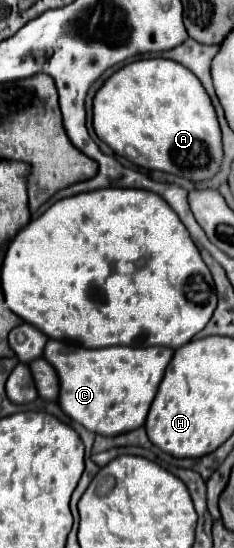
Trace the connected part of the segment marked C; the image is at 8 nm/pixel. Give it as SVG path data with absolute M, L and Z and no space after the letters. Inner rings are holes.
M48 340L44 358L58 374L58 404L62 412L90 432L118 436L144 424L164 370L172 360L172 350L162 346L110 346L90 350L78 344L68 346L68 342L62 340Z

